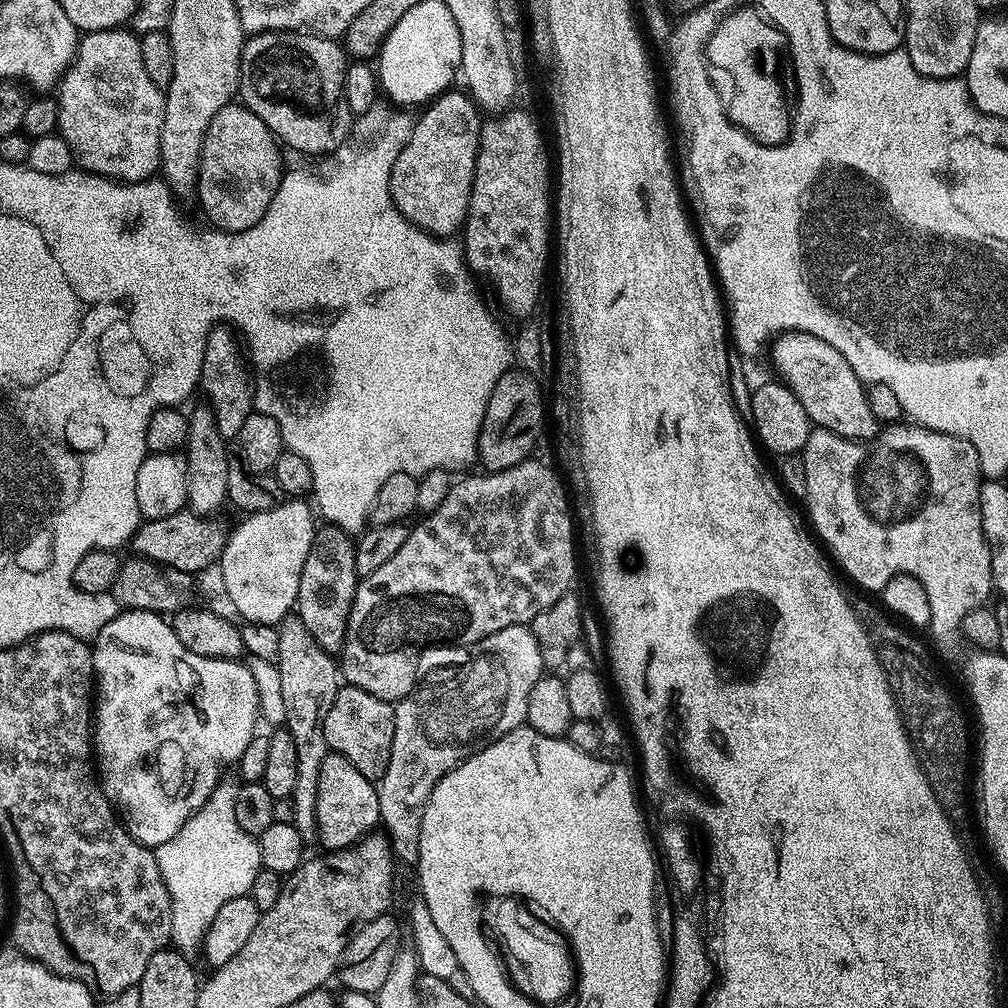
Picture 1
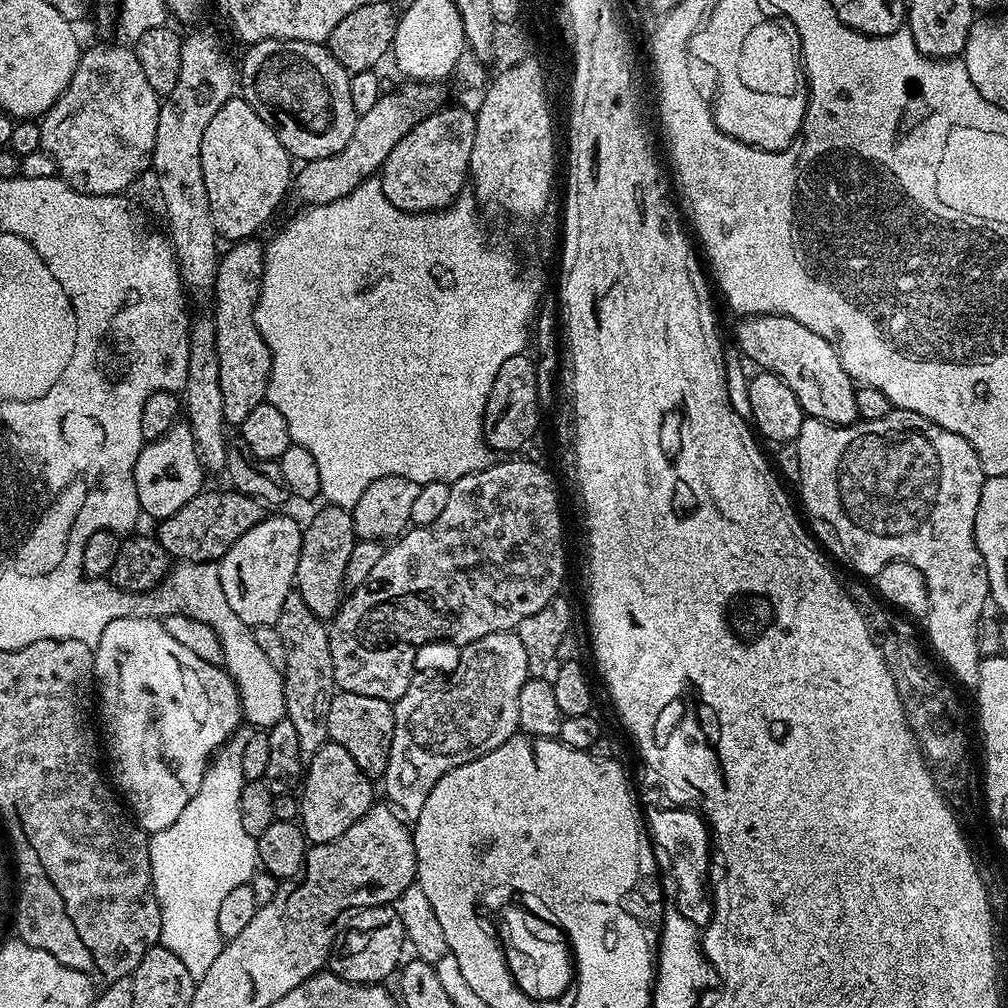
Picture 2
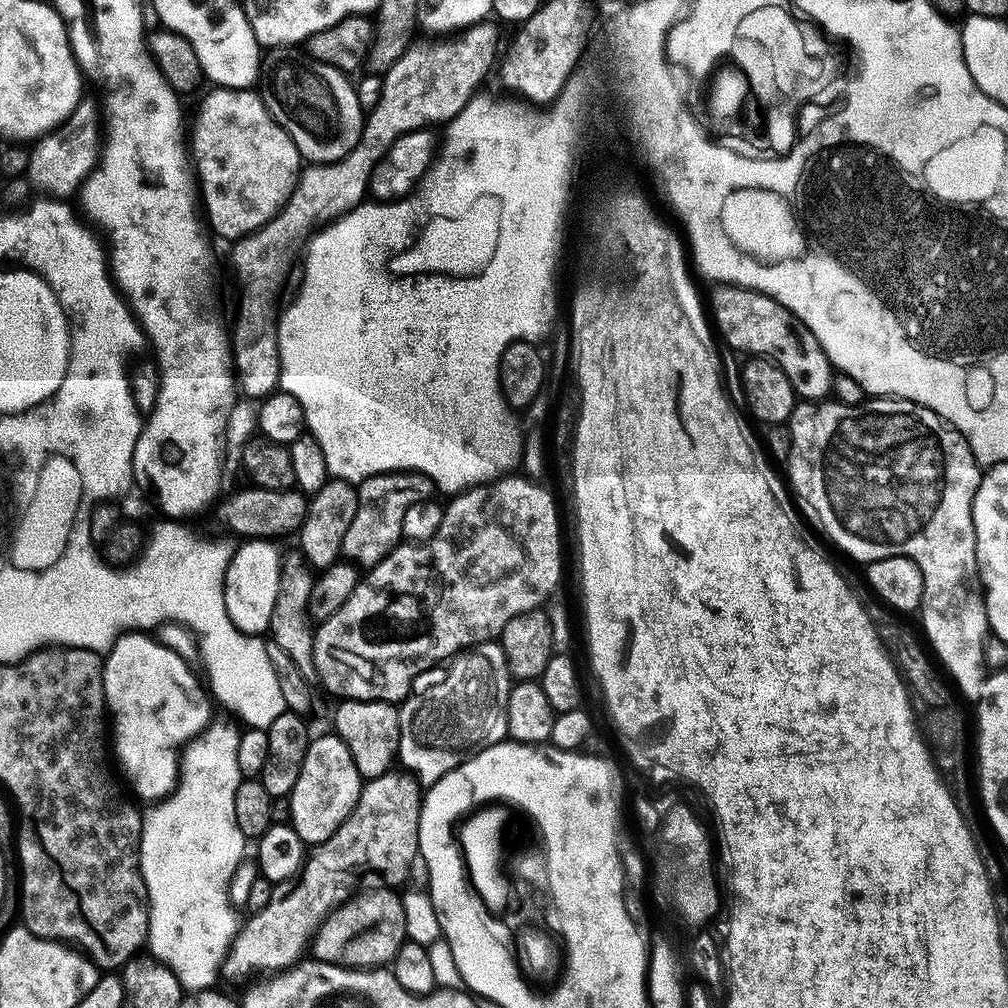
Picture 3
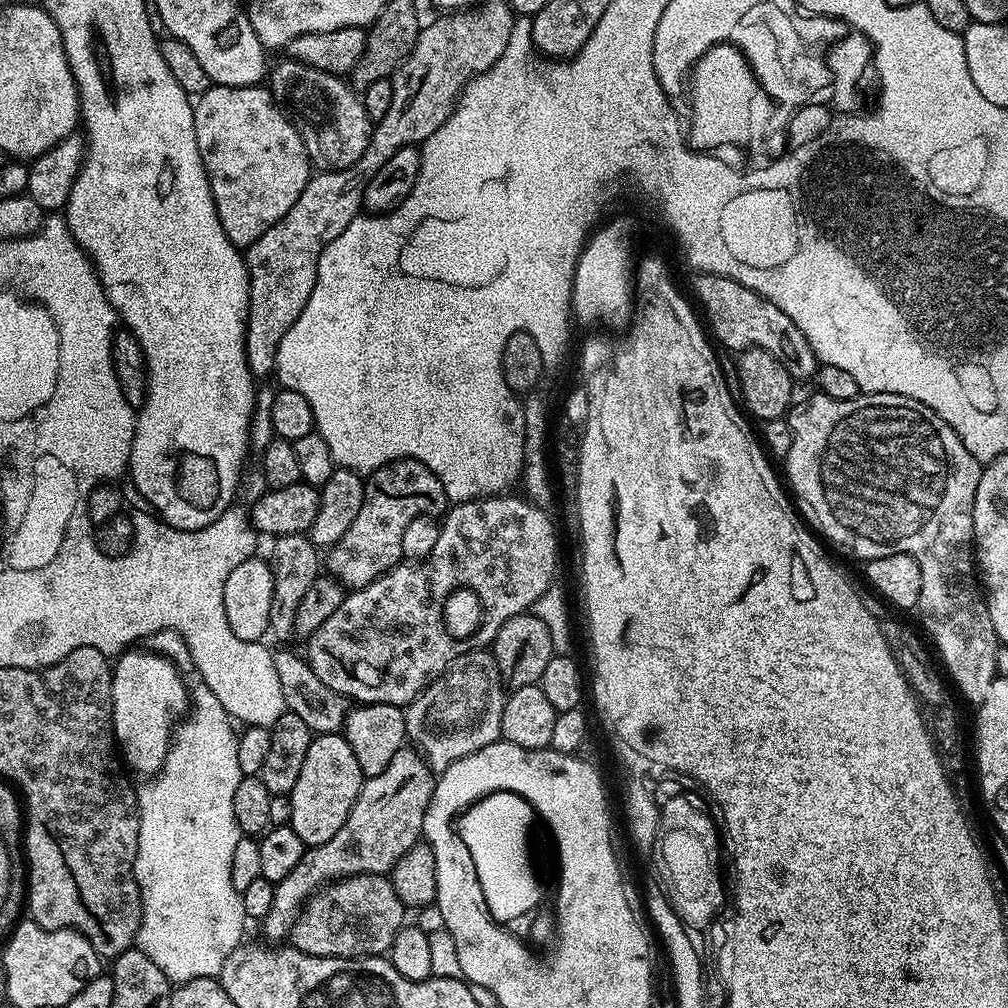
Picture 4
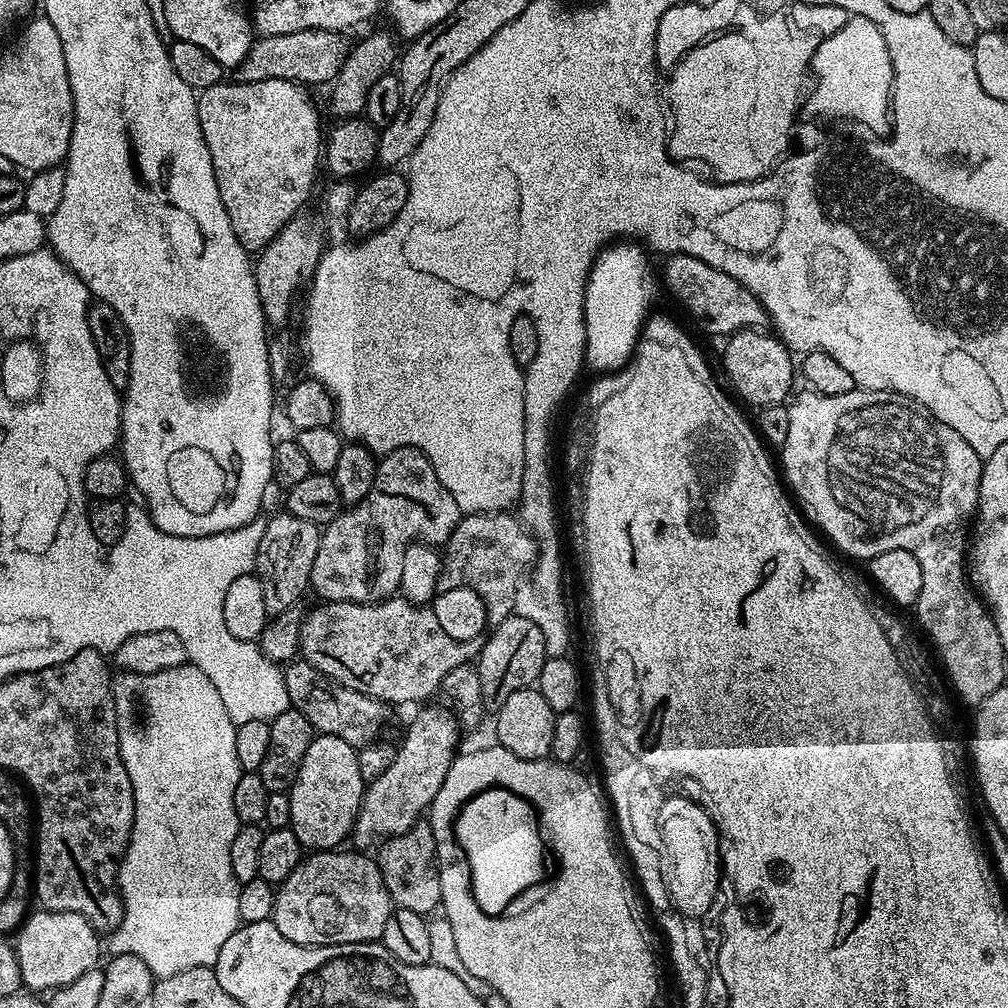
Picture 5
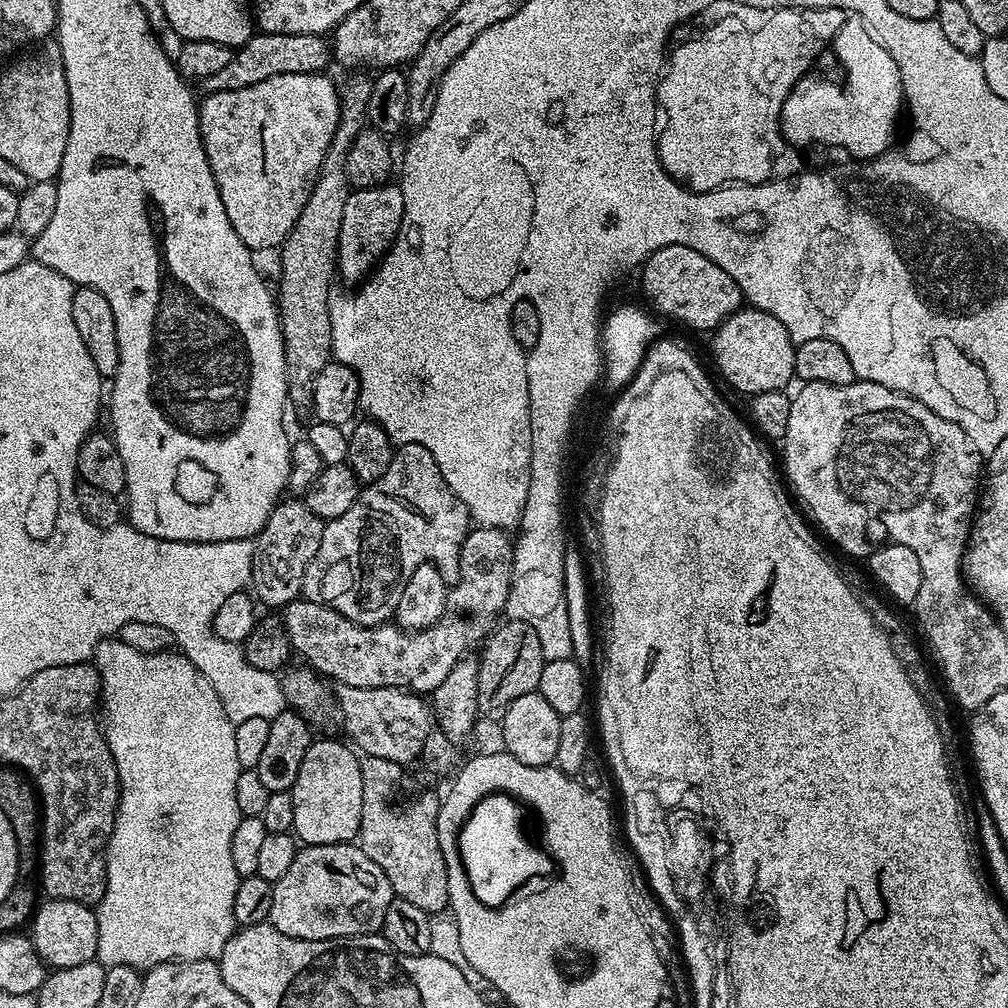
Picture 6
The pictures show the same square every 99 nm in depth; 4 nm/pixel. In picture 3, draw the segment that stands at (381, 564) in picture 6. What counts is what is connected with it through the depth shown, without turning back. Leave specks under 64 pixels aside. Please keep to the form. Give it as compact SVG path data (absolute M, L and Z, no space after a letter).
M414 472L366 478L356 488L358 510L354 522L350 522L350 530L346 530L343 555L358 566L371 566L386 558L401 543L402 518L406 518L406 510L410 510L414 502L429 499L433 492L432 481Z

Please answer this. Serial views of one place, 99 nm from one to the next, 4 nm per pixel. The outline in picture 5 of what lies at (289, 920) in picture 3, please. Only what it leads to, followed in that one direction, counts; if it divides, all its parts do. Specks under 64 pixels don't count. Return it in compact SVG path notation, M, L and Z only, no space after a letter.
M428 708L413 718L400 749L395 749L390 766L386 766L383 774L365 787L364 802L350 837L357 849L368 850L381 838L400 836L416 825L423 812L425 815L431 809L432 800L458 755L456 743L460 740L461 729L453 724L444 717L440 708Z

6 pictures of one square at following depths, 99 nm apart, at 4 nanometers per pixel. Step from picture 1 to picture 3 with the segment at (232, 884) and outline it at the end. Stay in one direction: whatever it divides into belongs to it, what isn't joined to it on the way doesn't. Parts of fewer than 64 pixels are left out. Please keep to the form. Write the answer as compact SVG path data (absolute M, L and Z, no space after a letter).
M216 720L211 724L212 721L201 731L197 739L191 741L183 749L182 755L179 757L180 775L175 788L172 789L171 796L159 801L155 806L149 807L152 809L143 813L140 825L140 872L144 876L148 891L148 939L146 944L151 955L155 956L157 960L161 960L176 975L180 987L189 993L211 989L215 985L212 983L220 976L220 967L224 965L228 947L232 945L232 940L238 931L238 919L236 920L238 912L228 901L228 883L236 867L245 859L246 838L242 834L242 830L238 830L238 822L234 822L234 794L242 779L238 770L238 742L240 741L241 729L236 728L236 724L232 720Z

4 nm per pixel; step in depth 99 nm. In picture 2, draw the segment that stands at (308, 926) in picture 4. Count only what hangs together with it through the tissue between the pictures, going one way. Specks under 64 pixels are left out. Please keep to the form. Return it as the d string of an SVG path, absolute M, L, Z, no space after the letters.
M379 904L373 908L362 908L349 915L347 920L348 925L335 933L327 967L335 976L341 976L351 984L379 984L387 981L387 976L392 971L393 975L401 967L404 948L406 952L402 918L396 913L395 907Z

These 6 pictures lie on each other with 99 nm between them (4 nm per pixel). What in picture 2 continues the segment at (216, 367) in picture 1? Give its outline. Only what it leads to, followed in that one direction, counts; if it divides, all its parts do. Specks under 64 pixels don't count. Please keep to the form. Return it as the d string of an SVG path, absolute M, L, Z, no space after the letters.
M249 238L243 242L233 243L229 247L232 249L228 253L225 251L219 257L214 287L218 374L224 403L224 418L232 426L239 426L246 418L246 414L250 414L250 410L254 410L254 406L265 403L268 381L272 378L272 355L256 325L256 305L260 303L260 281L264 278L264 248L256 245L256 242L255 239Z

